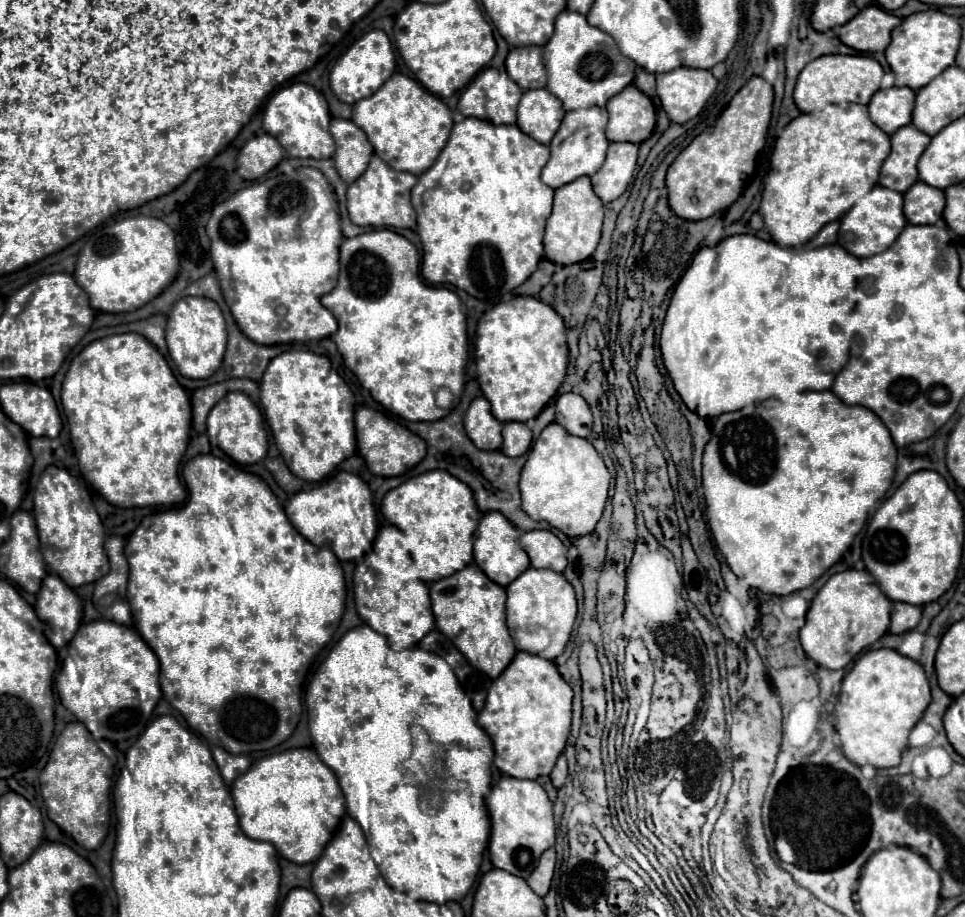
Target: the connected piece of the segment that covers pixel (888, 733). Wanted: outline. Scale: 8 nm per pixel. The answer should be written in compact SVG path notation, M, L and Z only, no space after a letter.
M891 648L865 652L843 678L841 694L835 704L835 730L839 732L843 754L857 766L897 766L907 748L909 732L921 720L929 702L931 690L919 662Z

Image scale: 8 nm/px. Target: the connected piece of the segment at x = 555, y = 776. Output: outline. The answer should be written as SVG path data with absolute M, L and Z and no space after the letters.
M561 754L555 768L553 768L553 772L551 772L551 782L553 782L555 788L561 788L565 784L565 780L567 780L567 760Z

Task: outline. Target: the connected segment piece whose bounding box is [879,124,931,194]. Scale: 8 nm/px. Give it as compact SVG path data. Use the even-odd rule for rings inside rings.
M907 124L891 136L891 154L881 166L879 184L905 192L917 182L917 160L929 146L929 136Z

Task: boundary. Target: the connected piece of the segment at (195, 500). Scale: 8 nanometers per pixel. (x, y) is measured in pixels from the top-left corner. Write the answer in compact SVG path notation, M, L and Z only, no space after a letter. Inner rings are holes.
M211 454L195 456L183 468L183 478L189 486L189 500L179 510L165 510L159 514L151 514L143 518L137 530L127 538L125 556L129 562L129 586L127 586L127 600L131 606L133 622L137 632L149 644L149 648L157 654L160 664L159 684L163 690L165 700L177 708L191 730L203 736L213 746L223 746L231 750L231 754L249 754L271 750L279 746L283 740L291 736L295 730L299 716L301 716L301 686L305 674L311 666L311 660L317 652L331 640L345 608L345 580L343 570L335 554L329 548L317 548L309 540L305 540L293 526L287 522L281 506L267 506L269 486L255 474L239 470L237 466L215 458Z

